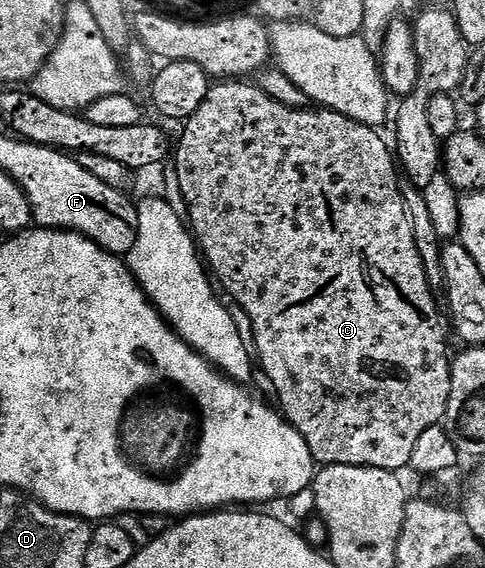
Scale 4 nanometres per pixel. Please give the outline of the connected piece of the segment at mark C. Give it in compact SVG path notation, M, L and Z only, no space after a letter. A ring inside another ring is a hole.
M217 81L217 82L214 82L214 83L213 83L213 84L212 84L212 86L210 86L210 89L209 89L209 92L208 92L208 93L207 93L207 101L203 101L203 105L199 105L199 109L198 109L198 110L197 110L197 111L196 111L196 112L195 112L195 113L194 113L194 114L193 114L193 116L192 116L192 117L191 117L191 118L189 118L189 119L186 119L186 120L184 120L184 123L183 123L183 126L182 126L182 127L185 127L185 128L183 128L183 129L182 129L182 131L181 131L181 140L179 140L179 141L178 141L178 143L177 143L177 140L176 140L176 143L175 143L175 159L176 159L176 155L177 155L177 181L176 181L176 177L175 177L175 187L176 187L176 190L177 190L177 187L178 187L178 189L179 189L179 190L181 190L181 195L182 195L182 197L183 197L183 198L185 198L185 207L186 207L186 209L187 209L187 210L189 210L189 219L188 219L188 215L187 215L187 223L188 223L188 226L189 226L189 227L190 227L190 228L191 228L191 234L192 234L192 236L193 236L193 238L194 238L194 240L195 240L195 242L196 242L196 244L197 244L197 246L198 246L198 248L199 248L199 251L200 251L200 254L201 254L201 255L202 255L202 256L203 256L203 259L204 259L204 262L205 262L205 263L206 263L206 264L207 264L207 267L208 267L208 270L209 270L209 271L210 271L210 272L212 272L212 274L213 274L213 275L214 275L214 276L215 276L215 279L216 279L216 275L215 275L215 274L217 274L217 279L218 279L218 280L217 280L217 279L216 279L216 282L217 282L217 283L218 283L218 284L219 284L219 287L220 287L220 283L219 283L219 282L221 282L221 287L222 287L222 288L221 288L221 287L220 287L220 290L221 290L221 291L222 291L222 292L224 292L224 291L223 291L223 290L225 290L225 291L226 291L226 293L227 293L227 294L229 294L229 295L230 295L230 297L231 297L231 298L233 298L233 299L234 299L234 301L235 301L235 302L237 302L237 303L238 303L238 305L239 305L239 306L241 306L241 311L242 311L242 313L243 313L243 314L245 314L245 315L246 315L246 317L247 317L247 318L249 318L249 323L250 323L250 325L251 325L251 326L253 326L253 339L252 339L252 335L251 335L251 343L252 343L252 346L253 346L253 347L254 347L254 348L255 348L255 355L256 355L256 358L257 358L257 359L258 359L258 360L259 360L259 367L260 367L260 370L261 370L261 367L262 367L262 369L263 369L263 370L265 370L265 375L266 375L266 377L267 377L267 378L269 378L269 383L270 383L270 385L271 385L271 386L273 386L273 391L274 391L274 393L275 393L275 394L277 394L277 399L278 399L278 401L279 401L279 402L281 402L281 407L280 407L280 406L279 406L279 411L280 411L280 414L282 414L282 415L284 415L284 416L285 416L285 418L286 418L286 419L288 419L288 420L289 420L289 424L291 424L291 425L292 425L292 426L293 426L293 427L294 427L294 428L295 428L295 429L296 429L296 431L298 431L298 433L300 433L300 434L301 434L301 436L302 436L302 437L303 437L303 441L307 441L307 449L311 449L311 453L312 453L312 454L313 454L313 462L314 462L314 464L317 464L317 465L328 465L328 466L331 466L331 467L334 467L334 466L335 466L335 465L355 465L355 466L356 466L356 467L374 467L374 468L375 468L375 469L383 469L383 470L384 470L384 471L391 471L391 472L394 472L394 473L401 473L401 472L404 472L404 470L406 470L406 468L408 468L408 467L409 467L409 462L410 462L410 461L411 461L411 453L412 453L412 452L413 452L413 451L414 451L414 450L415 450L415 445L416 445L416 444L417 444L417 443L418 443L418 441L419 441L419 437L420 437L420 435L421 435L421 434L422 434L422 433L424 433L424 432L425 432L425 430L427 430L427 429L431 429L431 428L432 428L432 427L435 427L435 426L438 426L438 424L440 424L440 423L441 423L441 422L442 422L442 420L444 420L444 417L445 417L445 410L446 410L446 409L447 409L447 401L448 401L448 400L449 400L449 398L450 398L450 397L451 397L451 354L450 354L450 355L449 355L449 343L448 343L448 341L447 341L447 340L445 340L445 327L444 327L444 325L443 325L443 324L441 324L441 315L442 315L442 319L443 319L443 311L442 311L442 308L441 308L441 311L440 311L440 309L439 309L439 308L437 308L437 306L439 306L439 303L438 303L438 300L437 300L437 299L435 299L435 298L434 298L434 296L433 296L433 293L432 293L432 291L431 291L431 289L429 289L429 288L428 288L428 281L427 281L427 275L426 275L426 274L425 274L425 273L424 273L424 265L423 265L423 261L421 261L421 260L420 260L420 255L419 255L419 249L417 249L417 248L416 248L416 245L415 245L415 238L414 238L414 234L413 234L413 232L412 232L412 229L411 229L411 221L410 221L410 220L409 220L409 219L408 219L408 215L407 215L407 209L406 209L406 208L405 208L405 207L404 207L404 199L403 199L403 197L402 197L402 196L401 196L401 183L400 183L400 182L399 182L399 167L398 167L398 164L397 164L397 163L396 163L396 162L395 162L395 155L394 155L394 152L393 152L393 151L392 151L392 150L391 150L391 147L390 147L390 144L389 144L389 147L388 147L388 145L387 145L387 144L385 144L385 143L384 143L384 141L383 141L383 140L381 140L381 135L380 135L380 134L381 134L381 133L382 133L382 132L381 132L381 131L380 131L380 130L377 130L377 129L374 129L374 128L371 128L371 127L368 127L368 125L366 125L366 123L360 123L360 122L359 122L359 121L355 121L355 120L354 120L354 119L349 119L349 118L347 118L347 116L345 116L345 115L340 115L340 113L339 113L339 112L338 112L338 111L331 111L331 110L328 110L328 109L306 109L306 108L304 108L304 107L288 107L288 106L287 106L287 105L279 105L279 101L275 101L275 97L267 97L267 93L263 93L263 89L262 89L262 88L261 88L261 86L260 86L260 85L254 85L254 84L253 84L253 87L252 87L252 85L251 85L251 84L249 84L249 83L252 83L252 82L249 82L249 81Z

